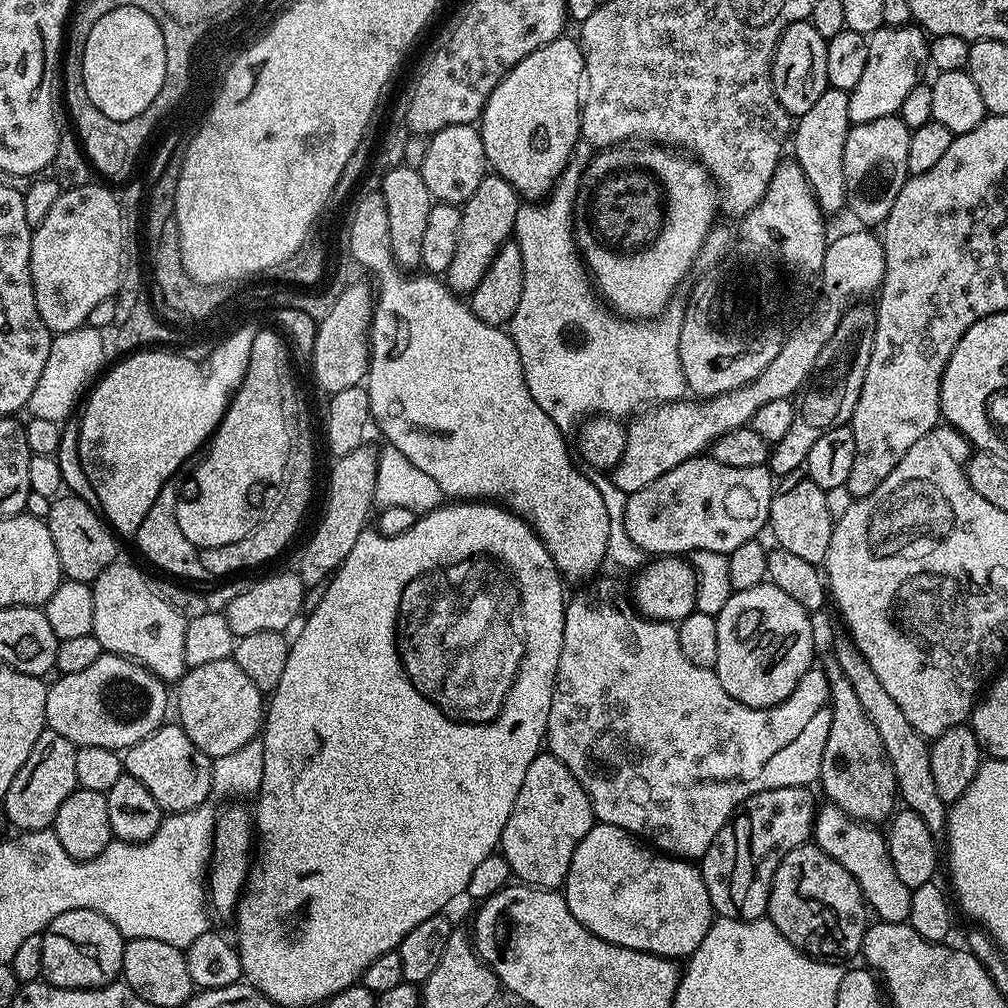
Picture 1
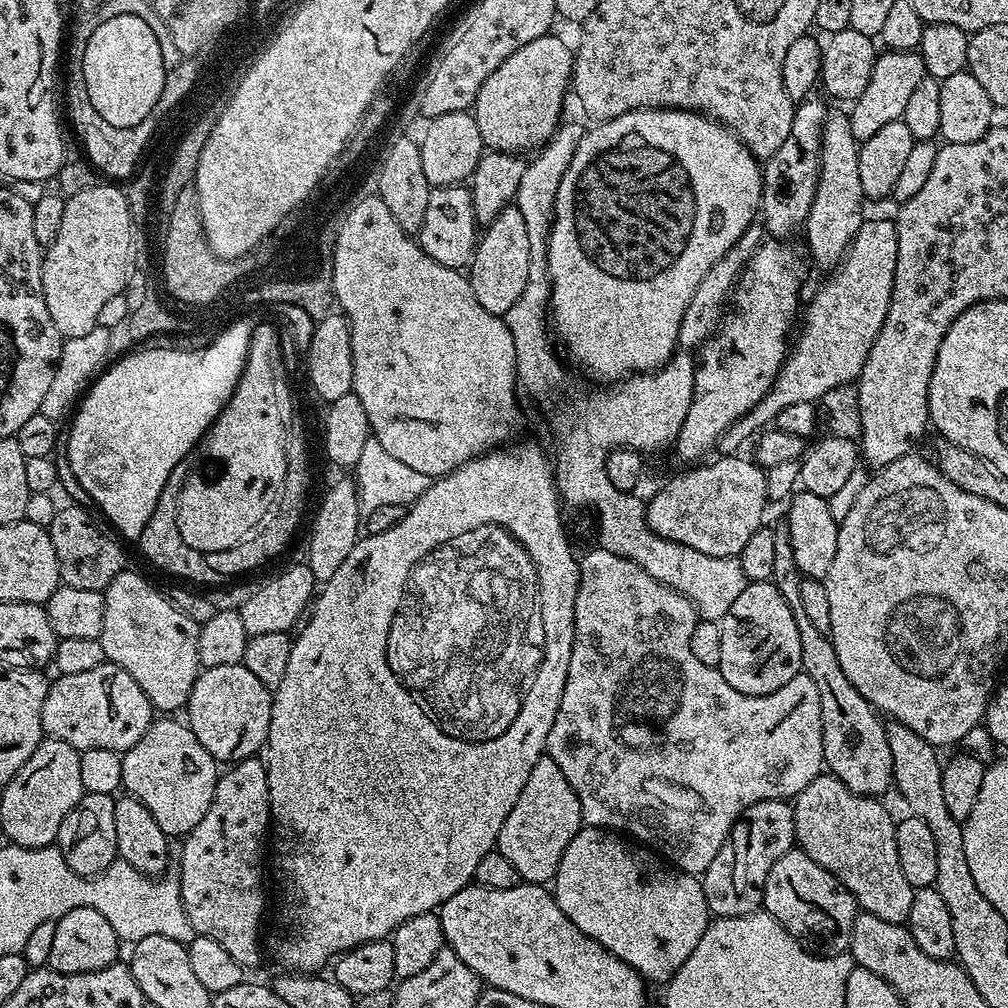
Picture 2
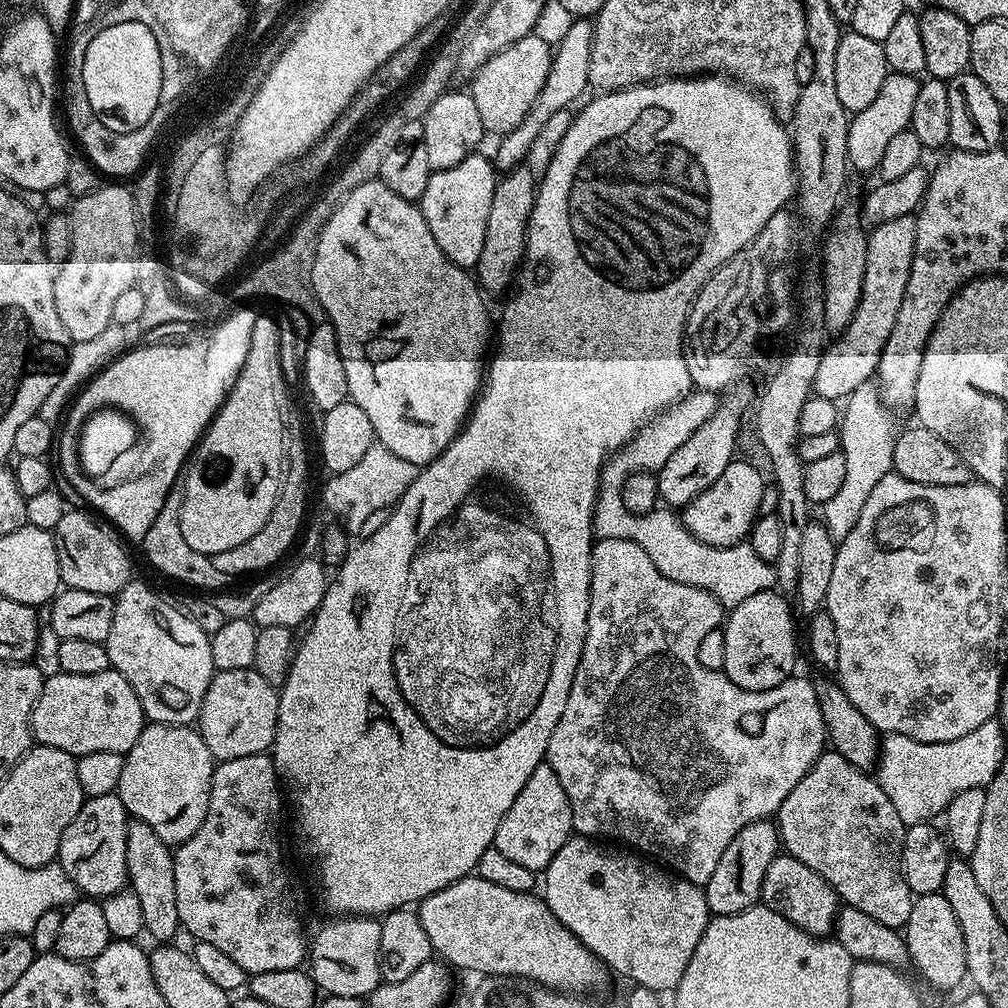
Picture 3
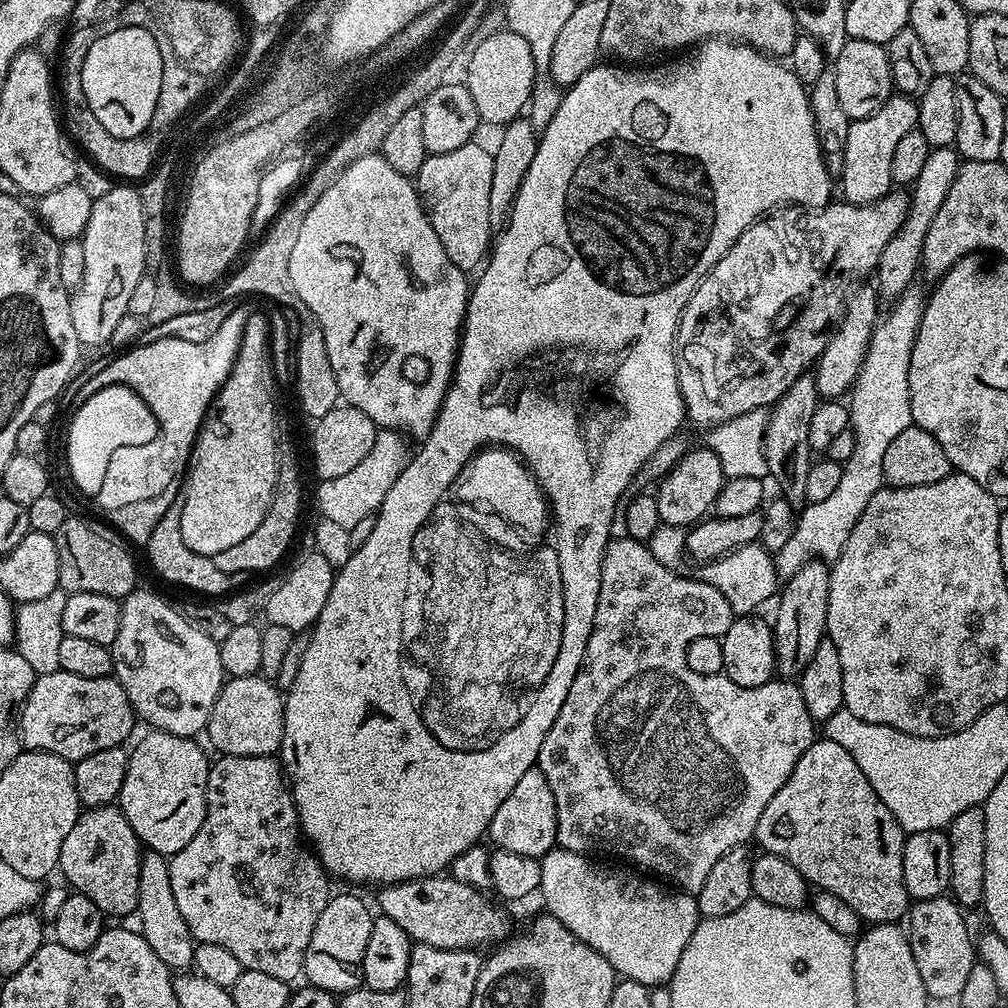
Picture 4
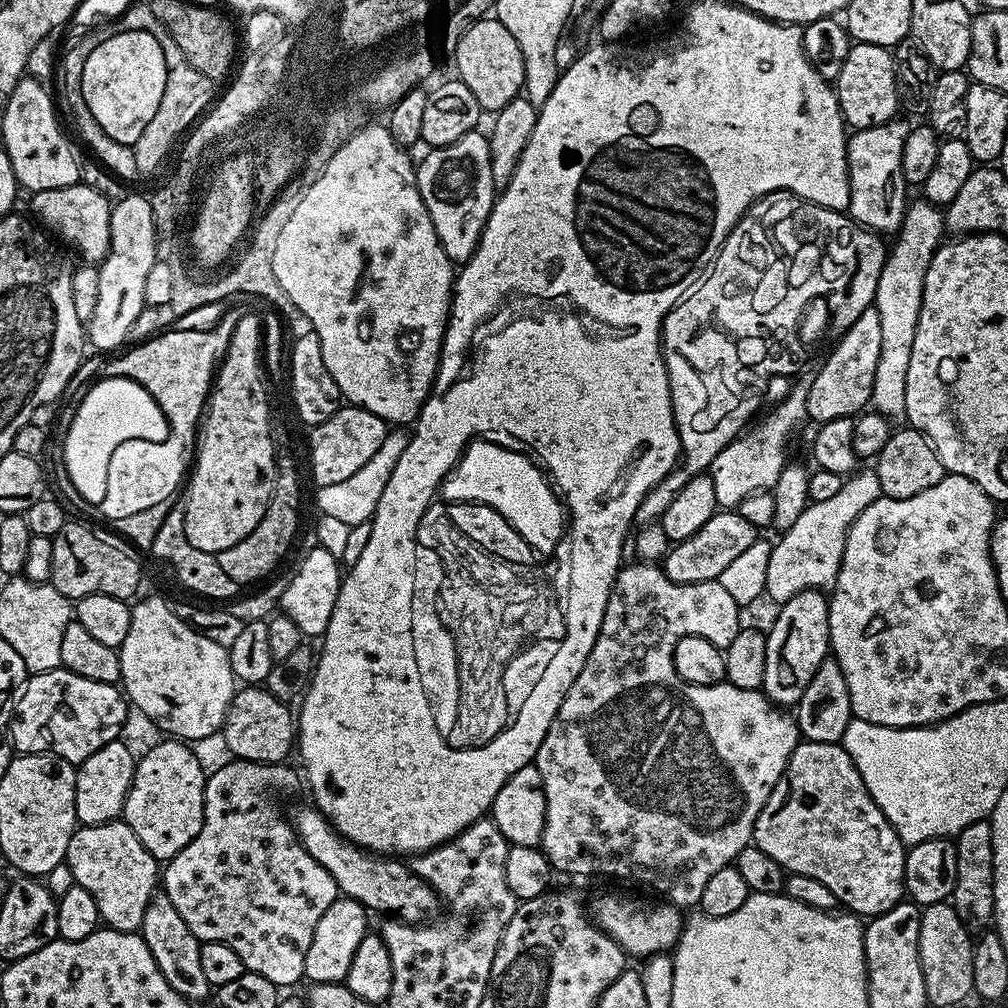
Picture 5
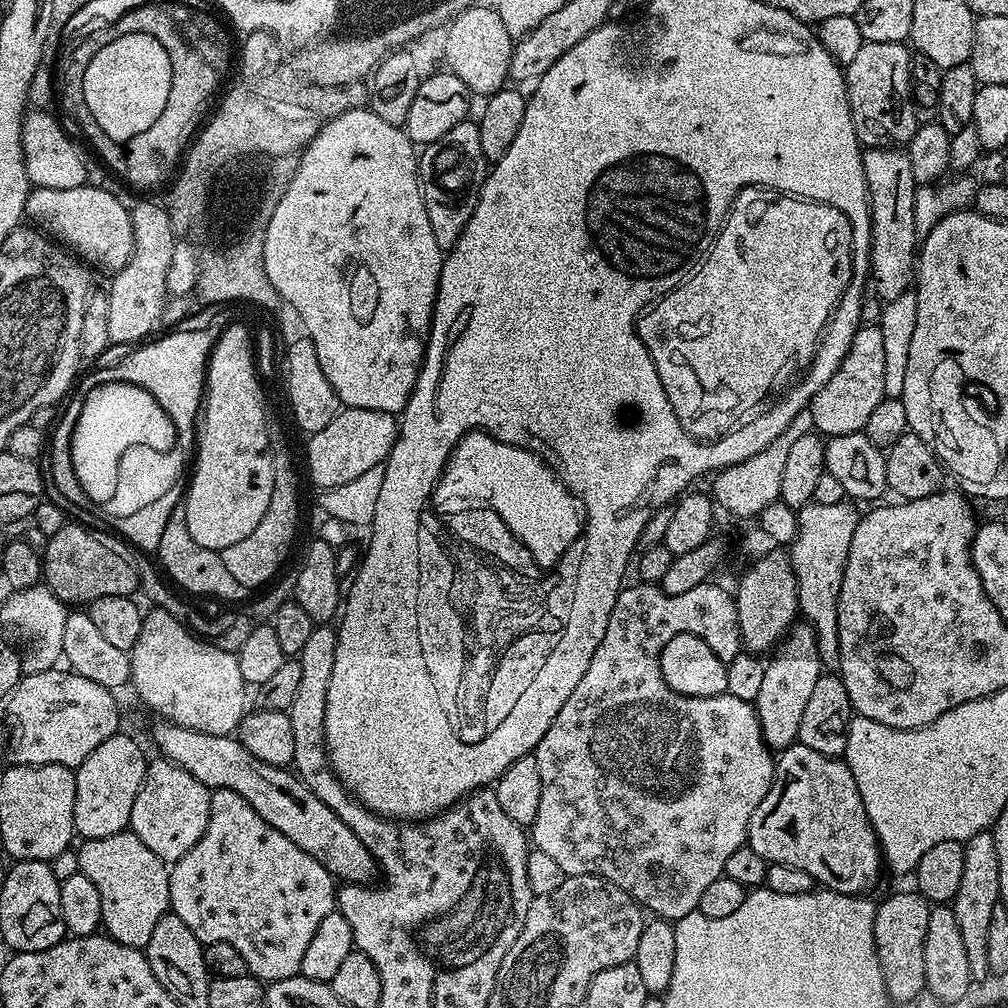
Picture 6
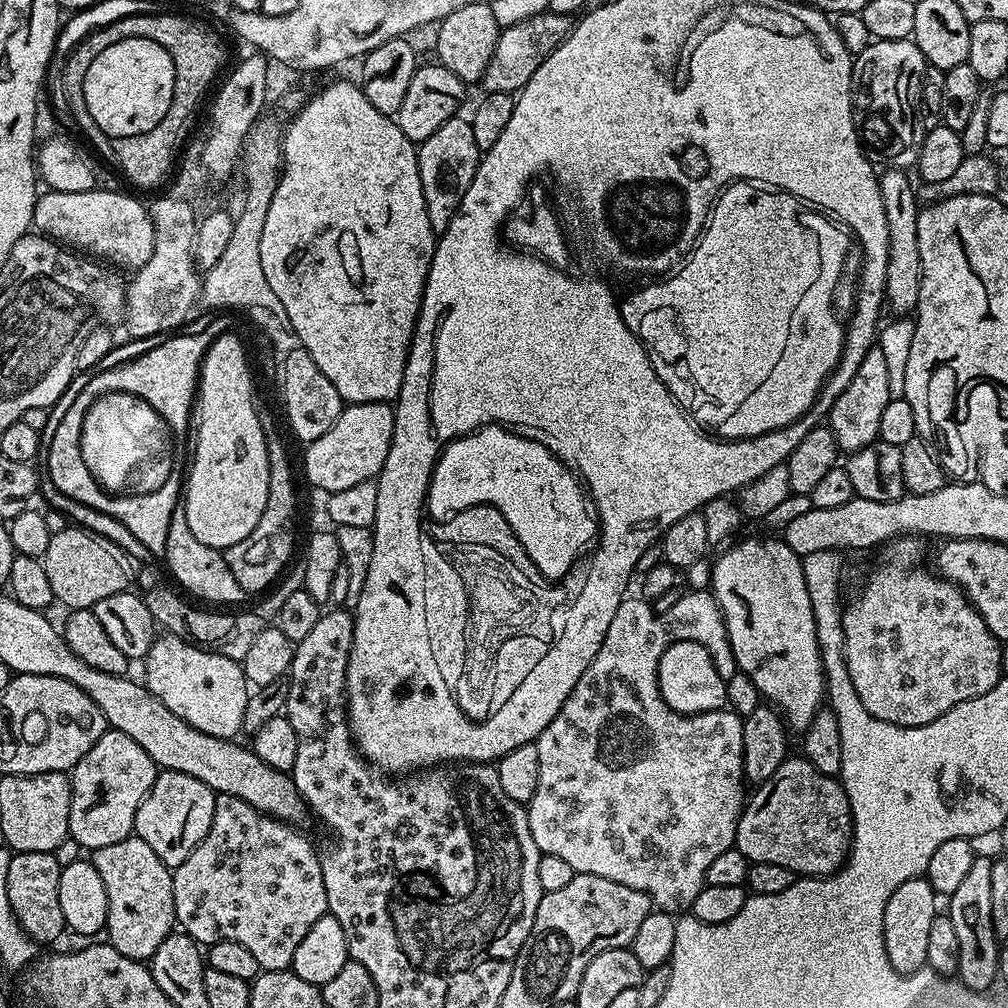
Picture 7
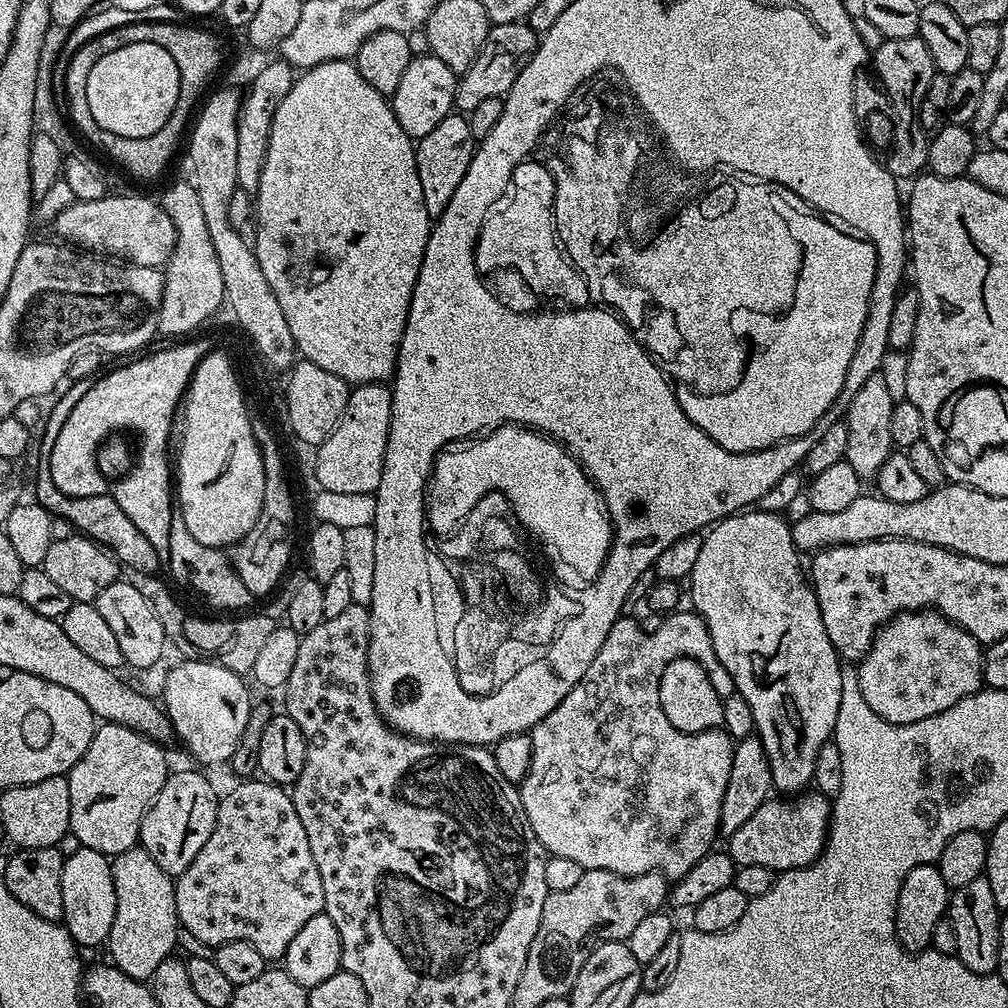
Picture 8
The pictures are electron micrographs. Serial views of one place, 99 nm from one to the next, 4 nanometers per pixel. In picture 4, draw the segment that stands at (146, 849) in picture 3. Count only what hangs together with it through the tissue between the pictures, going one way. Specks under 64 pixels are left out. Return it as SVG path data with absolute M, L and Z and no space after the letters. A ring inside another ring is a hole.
M145 851L140 858L138 870L138 906L134 913L140 919L138 931L146 938L150 950L162 958L169 970L188 970L193 967L192 959L197 941L193 940L190 930L178 910L178 901L174 899L174 889L170 886L169 857L157 852Z

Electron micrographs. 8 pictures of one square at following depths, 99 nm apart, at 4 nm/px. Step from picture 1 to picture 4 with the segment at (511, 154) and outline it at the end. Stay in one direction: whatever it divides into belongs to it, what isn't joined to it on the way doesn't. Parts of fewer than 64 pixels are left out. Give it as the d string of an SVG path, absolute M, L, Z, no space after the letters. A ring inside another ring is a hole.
M510 30L503 31L481 35L471 45L466 86L470 90L470 98L474 98L474 106L478 106L481 121L506 125L527 109L538 73L526 38Z

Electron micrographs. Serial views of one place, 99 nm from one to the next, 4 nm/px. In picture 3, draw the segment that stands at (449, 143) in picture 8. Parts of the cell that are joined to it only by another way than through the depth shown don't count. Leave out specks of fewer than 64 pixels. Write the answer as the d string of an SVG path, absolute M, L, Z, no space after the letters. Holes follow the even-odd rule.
M473 154L462 158L458 166L450 166L446 170L435 170L426 182L426 190L422 190L418 207L422 218L426 218L426 226L430 226L430 234L434 234L434 242L454 262L454 266L465 270L475 269L478 258L482 258L482 246L486 242L486 222L490 218L490 202L494 202L494 190L498 171L493 161Z

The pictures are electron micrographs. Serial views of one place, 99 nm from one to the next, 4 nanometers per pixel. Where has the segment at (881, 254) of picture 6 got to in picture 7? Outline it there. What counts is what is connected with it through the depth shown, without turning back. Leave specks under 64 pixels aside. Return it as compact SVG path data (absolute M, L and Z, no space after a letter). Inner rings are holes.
M884 170L879 173L882 206L886 206L886 222L890 228L890 263L886 265L887 311L896 318L908 318L918 306L918 290L922 290L922 258L918 258L918 192L908 181L904 170Z

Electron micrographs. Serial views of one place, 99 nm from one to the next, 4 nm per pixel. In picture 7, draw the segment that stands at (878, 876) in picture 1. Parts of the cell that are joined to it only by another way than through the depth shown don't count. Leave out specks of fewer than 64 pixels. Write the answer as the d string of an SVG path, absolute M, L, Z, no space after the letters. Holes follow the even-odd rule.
M786 758L770 779L759 785L753 796L751 793L747 797L744 811L740 814L734 846L753 864L775 862L804 878L831 876L844 863L852 843L852 811L848 795L837 777L822 774L806 759L792 759Z

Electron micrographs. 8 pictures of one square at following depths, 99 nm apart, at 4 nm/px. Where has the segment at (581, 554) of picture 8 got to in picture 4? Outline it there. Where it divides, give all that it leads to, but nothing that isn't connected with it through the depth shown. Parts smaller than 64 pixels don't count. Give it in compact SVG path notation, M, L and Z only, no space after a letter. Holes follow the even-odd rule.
M488 446L476 453L452 483L452 495L463 504L483 506L508 524L524 524L532 532L548 531L550 509L540 483L515 452L503 446Z

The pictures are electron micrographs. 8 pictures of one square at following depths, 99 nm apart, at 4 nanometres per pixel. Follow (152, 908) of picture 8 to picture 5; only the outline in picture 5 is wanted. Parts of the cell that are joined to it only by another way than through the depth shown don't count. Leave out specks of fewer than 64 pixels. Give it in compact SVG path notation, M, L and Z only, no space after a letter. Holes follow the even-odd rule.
M123 819L77 827L70 838L66 863L76 884L94 898L101 921L107 927L119 932L139 933L146 906L158 888L158 862L150 850L138 842L138 834L134 834Z

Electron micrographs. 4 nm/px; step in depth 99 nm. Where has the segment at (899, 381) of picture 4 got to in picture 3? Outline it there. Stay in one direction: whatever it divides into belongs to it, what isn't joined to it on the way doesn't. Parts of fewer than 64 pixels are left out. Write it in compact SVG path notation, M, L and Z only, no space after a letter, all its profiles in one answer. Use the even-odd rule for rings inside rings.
M869 382L858 386L842 404L842 415L838 420L838 433L840 436L840 449L846 458L846 479L838 494L822 505L822 523L827 528L832 539L839 542L846 538L850 526L858 520L870 490L874 488L883 476L892 472L892 459L894 458L894 442L898 435L896 420L893 411L885 407L880 401L880 394L876 391L875 383Z

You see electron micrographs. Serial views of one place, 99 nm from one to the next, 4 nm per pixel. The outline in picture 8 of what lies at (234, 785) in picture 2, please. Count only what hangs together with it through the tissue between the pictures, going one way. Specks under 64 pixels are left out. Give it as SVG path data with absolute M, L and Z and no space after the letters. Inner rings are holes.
M248 778L237 788L232 788L228 793L219 797L216 806L216 821L214 830L210 838L206 838L206 846L198 850L198 858L186 866L182 875L175 877L176 885L176 909L180 919L180 927L185 933L189 932L196 940L201 940L204 944L215 946L225 944L228 940L248 940L258 954L264 956L265 961L280 962L283 961L286 950L290 946L290 941L314 918L314 914L324 910L324 891L322 890L322 874L318 874L318 866L314 866L314 854L310 854L310 841L306 839L306 830L302 827L302 821L298 819L298 810L294 810L294 802L291 795L281 785L273 784L272 781L263 778Z

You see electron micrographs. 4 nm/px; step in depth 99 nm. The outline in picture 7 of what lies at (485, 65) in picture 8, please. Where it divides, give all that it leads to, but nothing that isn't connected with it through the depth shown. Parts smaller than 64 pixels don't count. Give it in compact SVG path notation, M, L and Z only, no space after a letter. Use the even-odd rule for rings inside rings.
M547 11L539 12L536 16L527 16L522 22L508 28L501 28L494 54L490 54L490 62L484 71L483 91L519 93L526 82L530 82L534 70L538 70L538 66L542 66L551 52L571 34L573 23L571 15Z

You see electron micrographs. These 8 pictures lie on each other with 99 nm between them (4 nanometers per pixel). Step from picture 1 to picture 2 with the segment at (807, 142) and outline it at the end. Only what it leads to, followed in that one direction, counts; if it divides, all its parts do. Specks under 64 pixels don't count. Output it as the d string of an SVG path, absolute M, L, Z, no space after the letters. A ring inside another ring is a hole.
M829 111L825 115L820 125L820 135L818 137L818 155L820 158L820 177L818 186L814 194L814 202L810 206L810 214L806 221L808 228L808 248L812 251L812 260L820 268L835 269L840 259L844 256L844 251L848 248L849 242L854 238L854 234L860 229L862 215L860 207L866 204L866 197L862 190L862 180L858 178L858 141L850 130L848 121L849 113Z

